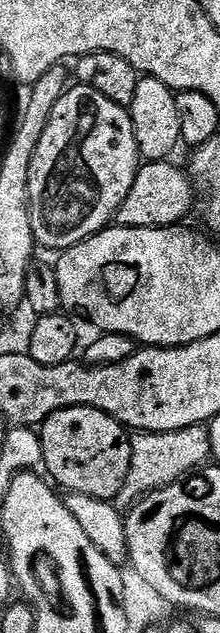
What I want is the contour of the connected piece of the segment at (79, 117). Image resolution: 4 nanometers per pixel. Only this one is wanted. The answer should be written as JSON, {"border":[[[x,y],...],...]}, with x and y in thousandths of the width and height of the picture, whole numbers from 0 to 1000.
{"border":[[[318,134],[268,164],[250,164],[141,253],[132,340],[155,384],[182,393],[191,389],[205,395],[291,398],[482,362],[527,346],[559,316],[577,316],[577,303],[595,303],[595,291],[614,291],[645,256],[582,172],[486,158],[486,152],[468,152],[468,145],[432,145],[432,139]]]}

